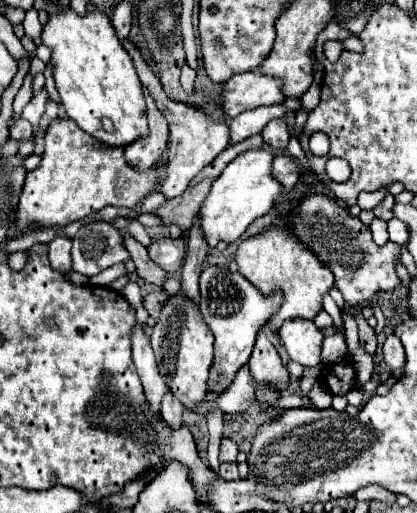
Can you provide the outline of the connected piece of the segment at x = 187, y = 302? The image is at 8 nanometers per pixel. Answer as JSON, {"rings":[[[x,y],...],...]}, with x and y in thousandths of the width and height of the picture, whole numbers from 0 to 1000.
{"rings":[[[424,571],[391,591],[386,614],[367,637],[362,673],[376,696],[381,727],[405,750],[410,766],[453,797],[468,797],[477,782],[492,778],[496,731],[511,704],[511,649],[487,626],[477,598],[463,583]]]}

